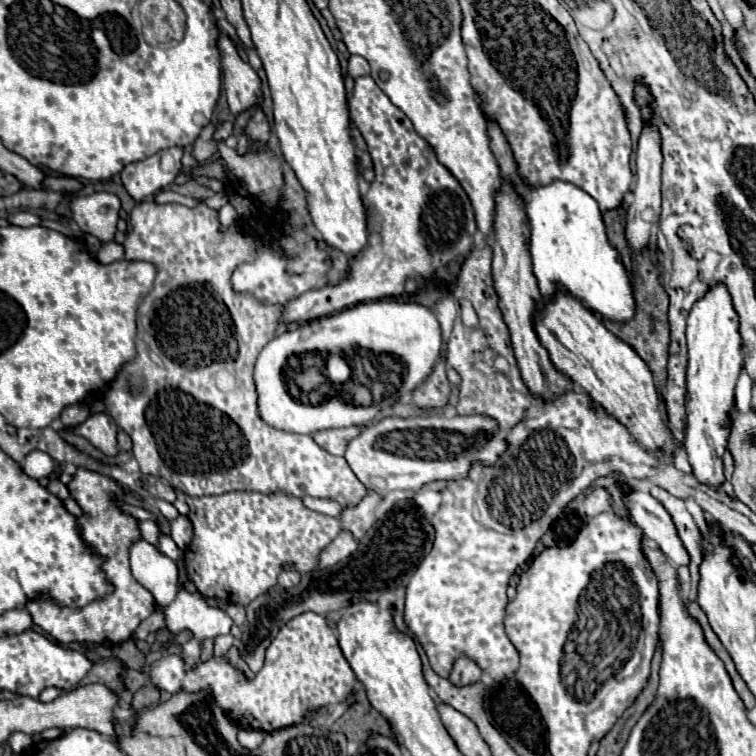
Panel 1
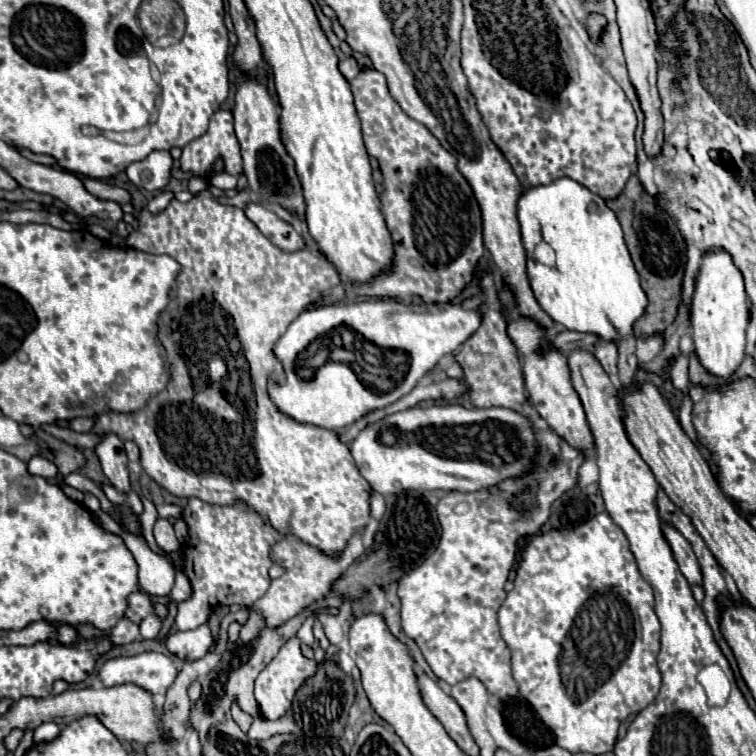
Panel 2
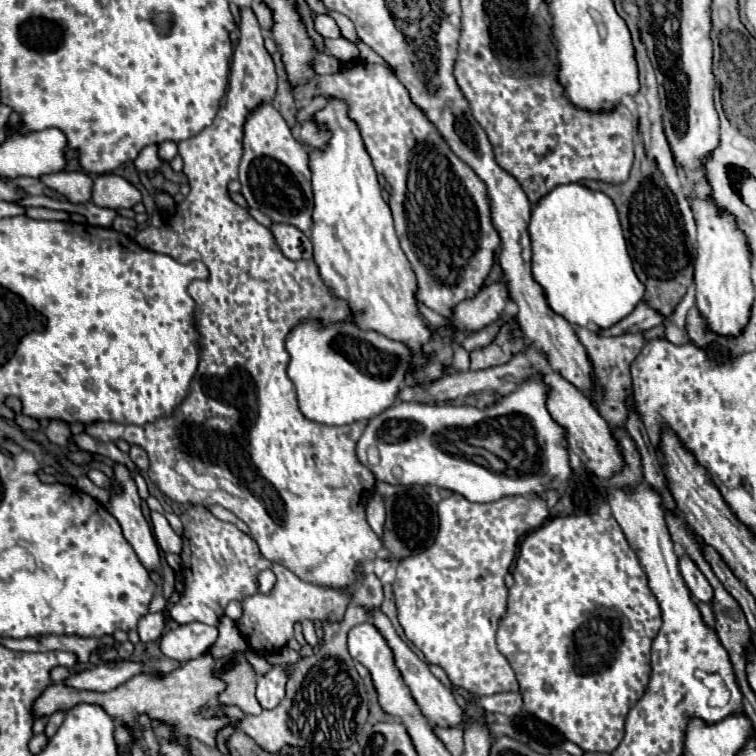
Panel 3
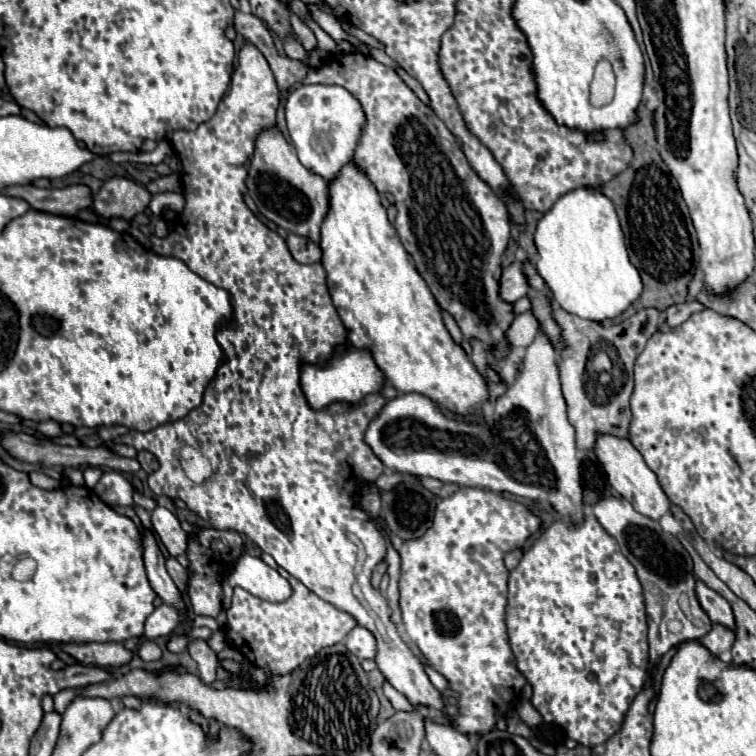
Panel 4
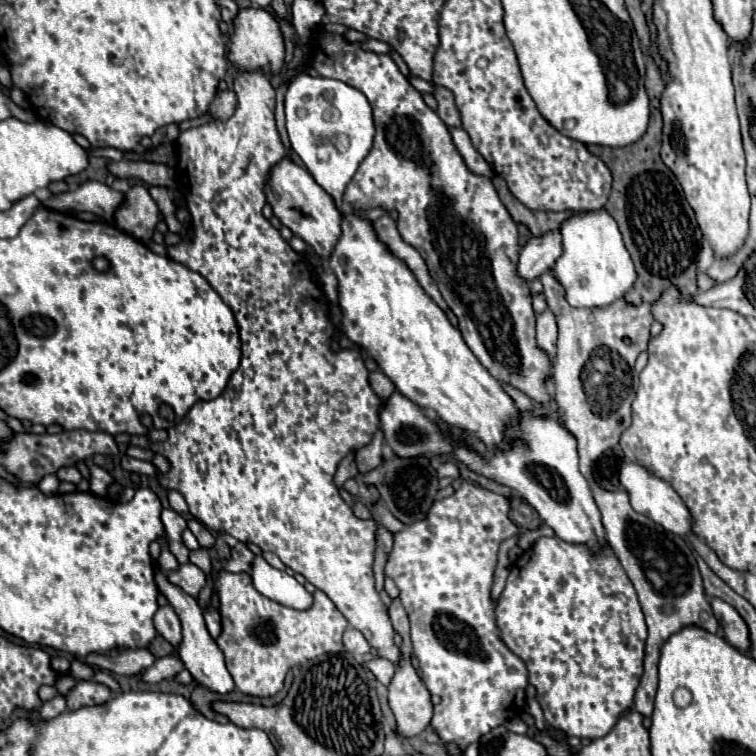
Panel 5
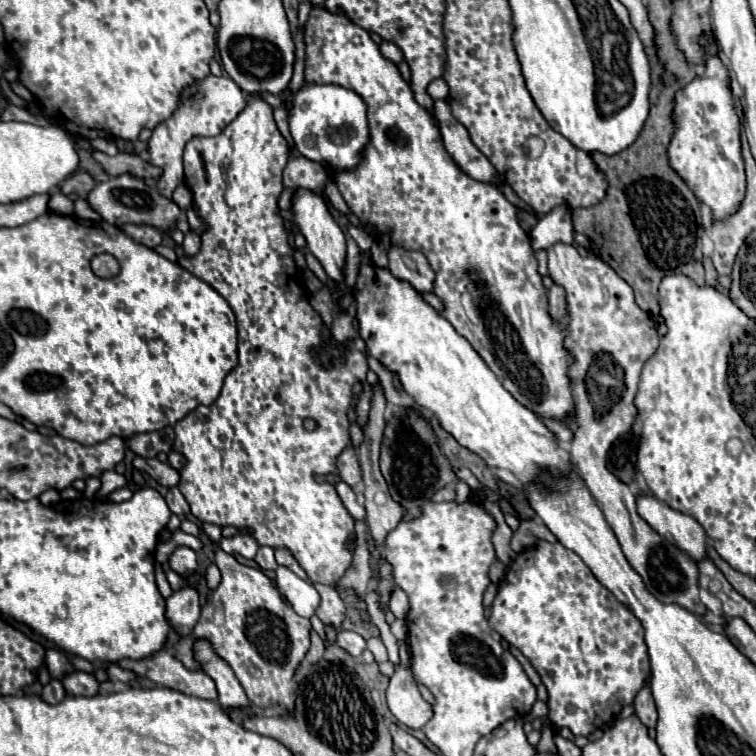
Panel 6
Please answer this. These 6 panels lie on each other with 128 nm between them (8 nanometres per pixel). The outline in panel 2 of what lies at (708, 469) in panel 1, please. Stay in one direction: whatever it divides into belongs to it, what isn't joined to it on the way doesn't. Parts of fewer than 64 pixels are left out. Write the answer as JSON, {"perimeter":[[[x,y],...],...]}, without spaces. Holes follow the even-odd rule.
{"perimeter":[[[726,252],[704,254],[700,264],[700,276],[696,280],[696,288],[692,294],[690,322],[692,322],[692,340],[694,352],[702,364],[702,368],[716,378],[730,378],[744,360],[746,346],[746,328],[748,328],[748,306],[744,280],[732,260],[728,260]]]}

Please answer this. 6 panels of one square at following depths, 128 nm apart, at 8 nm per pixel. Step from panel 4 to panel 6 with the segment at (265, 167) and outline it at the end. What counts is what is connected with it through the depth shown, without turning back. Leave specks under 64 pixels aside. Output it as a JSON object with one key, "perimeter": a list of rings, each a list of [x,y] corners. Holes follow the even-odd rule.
{"perimeter":[[[296,188],[294,196],[292,196],[292,208],[290,210],[292,210],[292,218],[294,218],[296,228],[306,238],[308,250],[320,260],[320,264],[324,266],[326,274],[332,280],[342,282],[342,268],[344,268],[344,258],[346,258],[346,236],[344,236],[342,228],[338,226],[338,222],[334,220],[334,216],[330,214],[326,200],[320,194],[316,194],[314,190]]]}

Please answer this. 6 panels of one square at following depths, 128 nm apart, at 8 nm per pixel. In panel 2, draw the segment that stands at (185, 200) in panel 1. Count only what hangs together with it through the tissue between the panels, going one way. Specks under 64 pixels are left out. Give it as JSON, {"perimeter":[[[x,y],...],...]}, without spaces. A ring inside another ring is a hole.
{"perimeter":[[[163,191],[148,202],[147,209],[152,214],[157,214],[164,210],[173,198],[174,194],[172,192]]]}

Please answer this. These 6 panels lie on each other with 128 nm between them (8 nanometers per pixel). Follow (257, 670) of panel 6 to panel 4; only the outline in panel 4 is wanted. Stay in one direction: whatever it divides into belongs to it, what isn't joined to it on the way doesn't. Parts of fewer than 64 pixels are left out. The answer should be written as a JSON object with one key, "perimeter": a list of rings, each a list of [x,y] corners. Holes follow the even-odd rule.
{"perimeter":[[[288,578],[292,586],[292,596],[284,602],[266,602],[254,600],[250,592],[244,588],[234,588],[232,608],[228,610],[228,642],[238,648],[252,664],[266,666],[276,674],[288,674],[298,668],[308,656],[314,656],[326,646],[344,642],[346,634],[356,626],[356,620],[324,602],[320,596],[310,592],[300,580]],[[193,640],[188,646],[188,652],[193,660],[198,664],[200,670],[200,678],[206,684],[214,684],[216,682],[216,666],[217,654],[208,646],[206,640]]]}

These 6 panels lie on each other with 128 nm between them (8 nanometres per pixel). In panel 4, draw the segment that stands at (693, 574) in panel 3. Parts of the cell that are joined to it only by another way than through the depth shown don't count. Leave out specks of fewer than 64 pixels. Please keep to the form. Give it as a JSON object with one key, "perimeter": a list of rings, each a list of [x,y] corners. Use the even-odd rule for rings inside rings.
{"perimeter":[[[696,580],[696,596],[698,596],[700,606],[710,616],[712,622],[720,622],[720,624],[732,628],[732,624],[734,624],[732,608],[730,608],[730,604],[718,592],[708,588],[704,582]]]}

